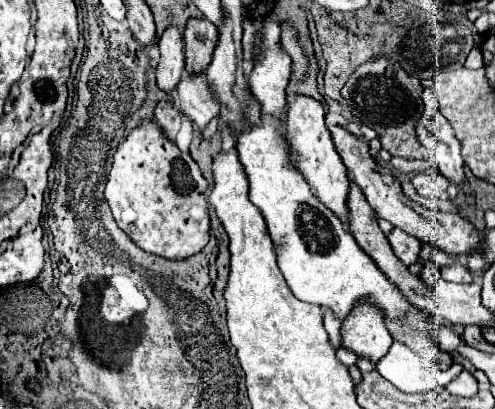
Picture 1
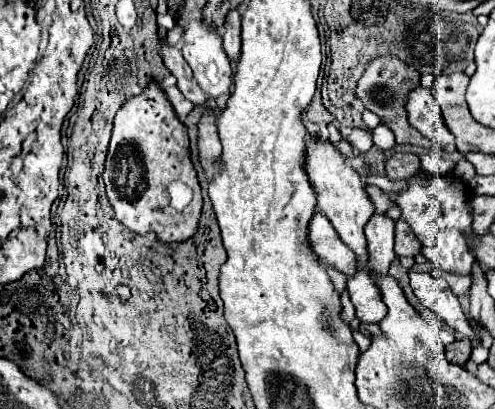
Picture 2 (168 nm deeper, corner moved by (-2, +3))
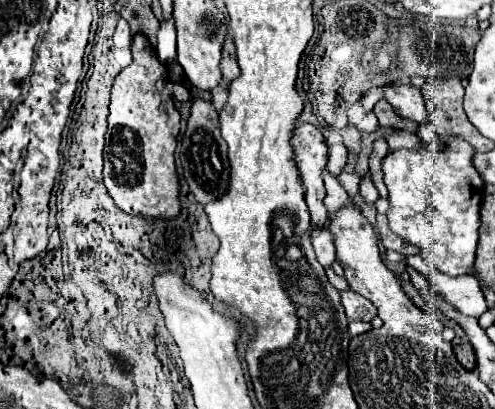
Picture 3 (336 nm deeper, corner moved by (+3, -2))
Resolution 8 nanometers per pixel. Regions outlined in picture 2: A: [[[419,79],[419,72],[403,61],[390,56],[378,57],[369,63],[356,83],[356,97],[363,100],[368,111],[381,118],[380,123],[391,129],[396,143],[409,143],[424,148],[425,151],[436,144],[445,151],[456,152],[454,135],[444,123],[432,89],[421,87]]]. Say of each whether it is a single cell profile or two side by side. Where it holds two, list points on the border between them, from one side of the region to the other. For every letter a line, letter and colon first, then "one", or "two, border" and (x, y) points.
A: two, border (419, 84), (406, 96), (404, 107), (407, 119), (421, 134), (434, 143)

